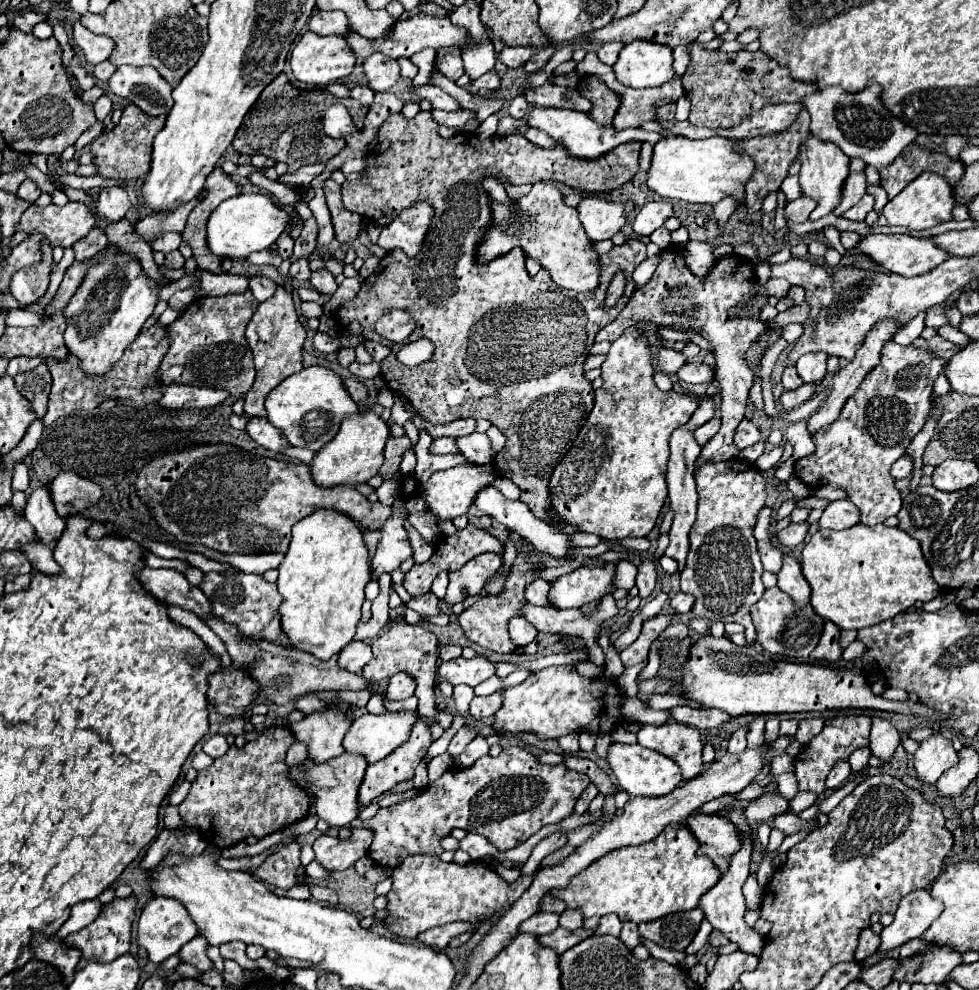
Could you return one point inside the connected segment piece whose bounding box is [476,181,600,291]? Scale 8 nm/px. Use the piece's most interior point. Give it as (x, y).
(541, 224)

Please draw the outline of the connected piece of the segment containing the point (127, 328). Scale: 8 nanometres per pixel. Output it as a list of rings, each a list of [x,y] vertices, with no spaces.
[[[116,247],[116,255],[106,253],[104,259],[94,263],[64,309],[66,317],[66,347],[80,359],[80,367],[90,375],[104,375],[110,371],[124,349],[136,339],[146,319],[158,303],[158,285],[150,279],[140,261]]]

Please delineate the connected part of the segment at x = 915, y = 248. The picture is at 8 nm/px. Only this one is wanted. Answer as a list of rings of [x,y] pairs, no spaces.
[[[868,235],[864,237],[854,249],[846,251],[846,255],[866,255],[870,257],[876,265],[880,265],[882,269],[890,271],[890,273],[898,273],[904,277],[916,277],[916,275],[924,275],[926,271],[932,271],[936,265],[944,263],[946,259],[950,259],[948,253],[944,253],[942,249],[934,247],[932,237],[928,239],[918,239],[918,237],[910,237],[910,235]]]

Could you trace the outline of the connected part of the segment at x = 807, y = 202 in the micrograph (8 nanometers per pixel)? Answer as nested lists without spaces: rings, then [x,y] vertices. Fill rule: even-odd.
[[[798,197],[796,201],[786,203],[784,215],[786,215],[786,219],[790,219],[794,223],[804,223],[804,221],[808,221],[808,215],[814,209],[816,209],[816,199],[812,199],[812,197]]]

